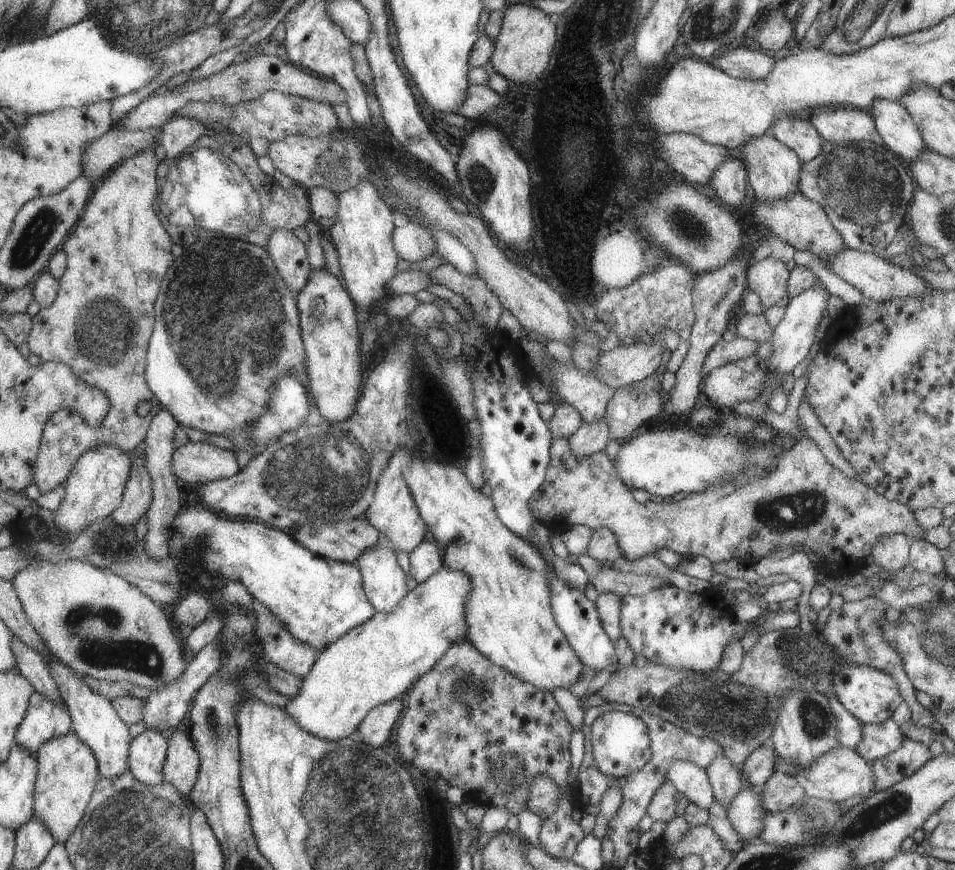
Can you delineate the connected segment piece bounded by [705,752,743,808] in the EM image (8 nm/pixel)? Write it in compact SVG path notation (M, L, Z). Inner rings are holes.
M722 752L721 756L713 759L705 770L712 785L713 798L727 808L733 796L743 786L739 767L734 765Z

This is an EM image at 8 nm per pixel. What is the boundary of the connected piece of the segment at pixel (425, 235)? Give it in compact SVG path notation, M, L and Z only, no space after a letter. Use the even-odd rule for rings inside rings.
M397 222L392 242L397 254L410 263L427 259L435 250L429 230L411 222Z

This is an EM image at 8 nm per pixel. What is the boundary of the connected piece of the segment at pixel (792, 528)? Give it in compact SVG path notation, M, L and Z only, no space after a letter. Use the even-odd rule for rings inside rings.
M802 437L789 449L784 450L776 470L767 472L755 480L741 482L721 482L705 488L705 492L690 492L677 502L646 501L638 503L631 496L631 490L620 479L616 467L605 451L597 451L588 457L573 456L568 438L552 438L551 458L548 460L548 472L544 483L535 495L529 499L529 509L540 523L559 522L559 524L585 525L590 529L608 528L619 541L621 554L628 561L653 554L655 548L666 548L684 557L702 556L709 562L720 563L737 559L746 565L754 565L765 554L777 546L789 546L793 550L809 550L822 558L818 572L836 579L847 578L863 560L869 556L872 548L881 536L901 533L911 540L923 539L925 530L917 524L915 513L908 505L892 501L881 496L858 478L845 476L821 452L816 441Z

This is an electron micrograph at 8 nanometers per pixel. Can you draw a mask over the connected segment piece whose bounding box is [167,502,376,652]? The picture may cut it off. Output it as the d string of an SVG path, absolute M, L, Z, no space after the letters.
M200 502L179 508L171 526L169 526L169 554L178 556L183 551L193 553L193 549L201 550L201 560L210 576L221 576L231 582L242 582L252 593L252 598L267 608L288 628L297 640L311 646L316 652L331 644L334 640L351 631L376 614L376 609L368 600L364 592L363 577L358 565L353 563L329 560L328 557L317 556L302 544L289 537L285 532L264 526L254 519L229 519L211 509L207 509Z

